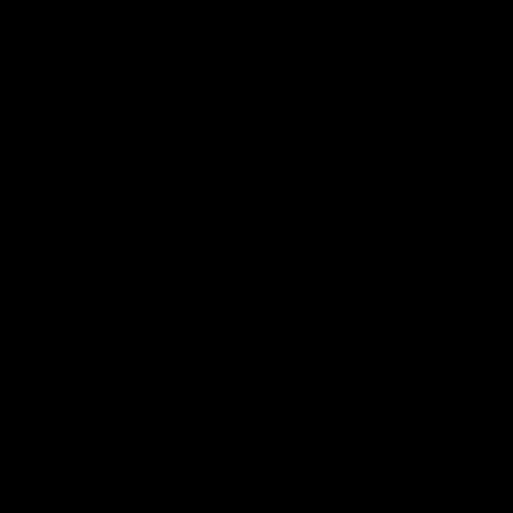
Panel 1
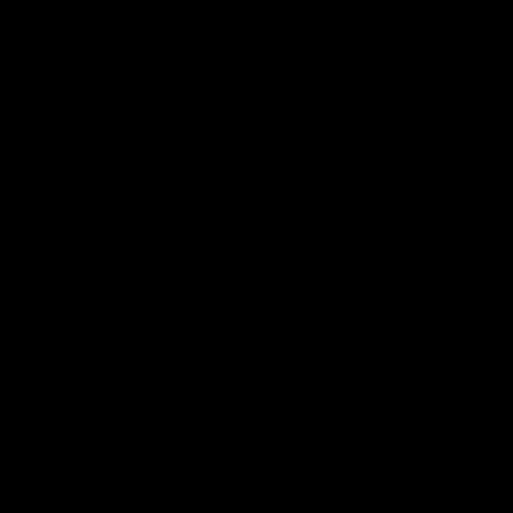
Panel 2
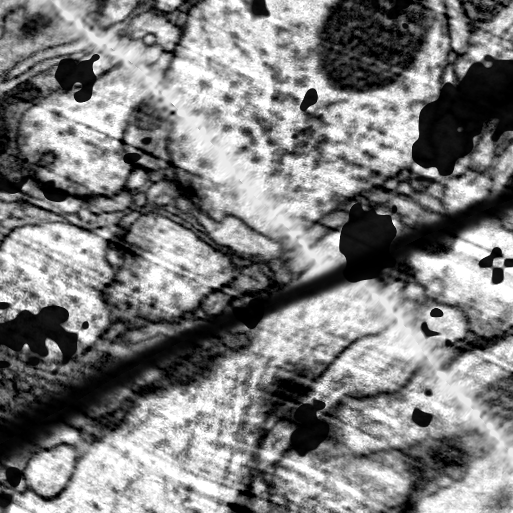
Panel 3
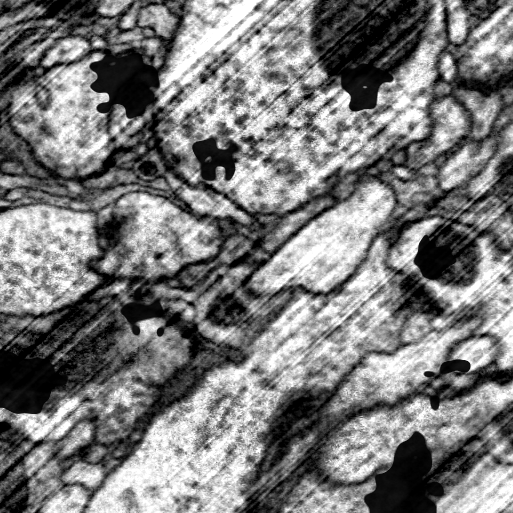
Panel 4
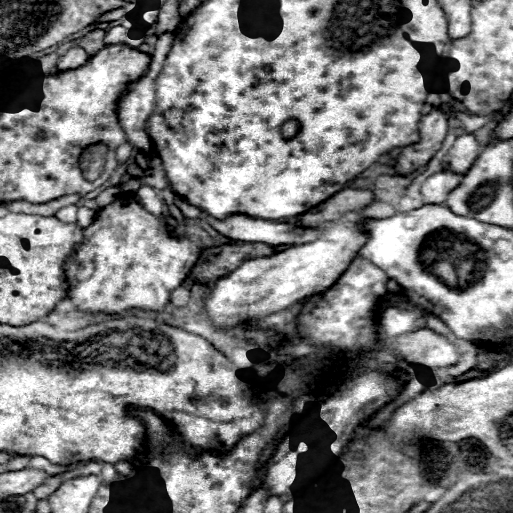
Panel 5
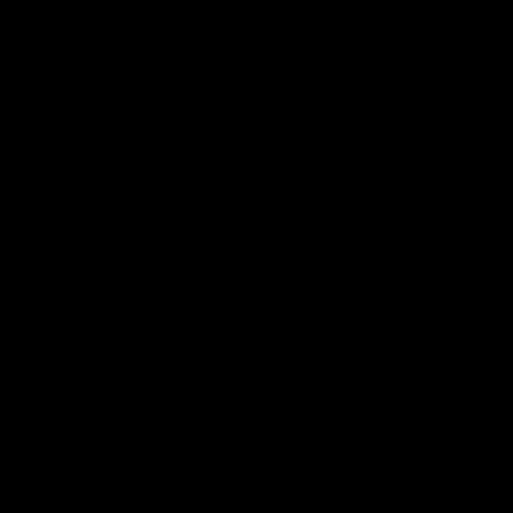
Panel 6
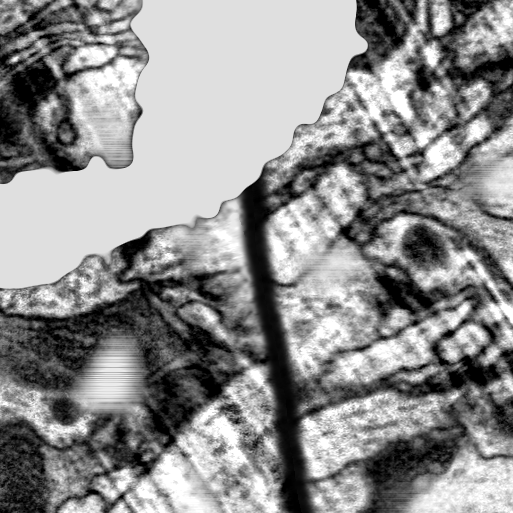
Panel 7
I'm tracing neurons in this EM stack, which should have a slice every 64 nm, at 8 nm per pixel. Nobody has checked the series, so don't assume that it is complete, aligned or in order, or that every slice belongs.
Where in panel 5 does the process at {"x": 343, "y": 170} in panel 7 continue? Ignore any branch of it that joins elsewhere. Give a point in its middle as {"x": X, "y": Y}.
{"x": 265, "y": 285}

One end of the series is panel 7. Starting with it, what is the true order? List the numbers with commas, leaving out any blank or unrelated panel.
7, 4, 3, 5

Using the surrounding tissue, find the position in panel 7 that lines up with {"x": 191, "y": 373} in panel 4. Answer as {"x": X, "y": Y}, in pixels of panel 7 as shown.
{"x": 219, "y": 379}

